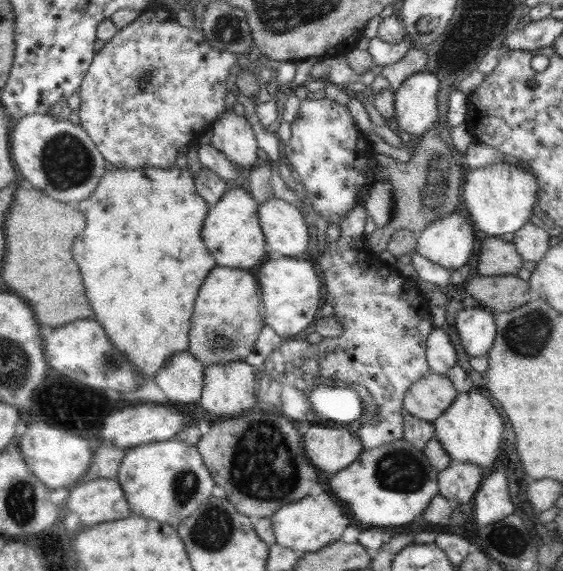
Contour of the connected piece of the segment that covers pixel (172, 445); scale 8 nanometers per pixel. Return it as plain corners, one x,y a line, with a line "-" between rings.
176,439
141,444
126,450
116,479
125,492
132,515
174,527
212,496
216,484
198,447

